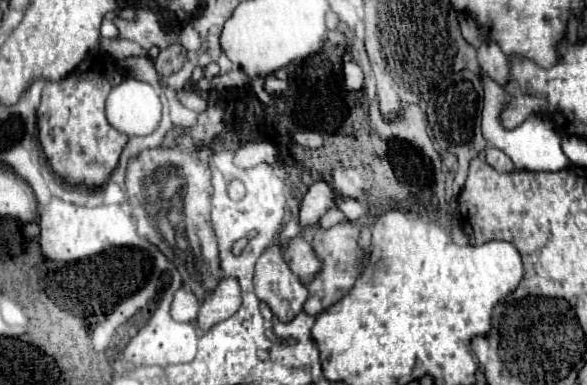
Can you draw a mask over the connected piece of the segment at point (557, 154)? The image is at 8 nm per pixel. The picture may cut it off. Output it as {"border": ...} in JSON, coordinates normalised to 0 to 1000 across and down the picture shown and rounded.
{"border":[[[828,190],[818,195],[821,221],[825,221],[825,283],[821,283],[821,345],[825,361],[831,366],[831,377],[859,392],[879,439],[893,439],[893,444],[957,444],[961,434],[971,429],[971,413],[961,403],[957,392],[957,356],[947,345],[944,319],[934,309],[934,299],[920,299],[920,294],[906,294],[899,299],[899,309],[893,309],[893,319],[886,319],[876,335],[862,335],[852,319],[852,299],[855,288],[862,288],[862,278],[869,273],[869,247],[859,236],[855,221],[842,216]]]}

